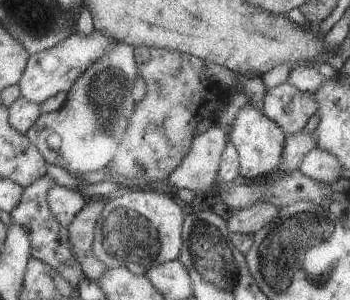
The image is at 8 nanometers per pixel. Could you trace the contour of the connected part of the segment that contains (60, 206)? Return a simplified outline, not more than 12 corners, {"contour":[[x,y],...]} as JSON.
{"contour":[[57,183],[45,198],[53,217],[68,226],[88,201]]}

